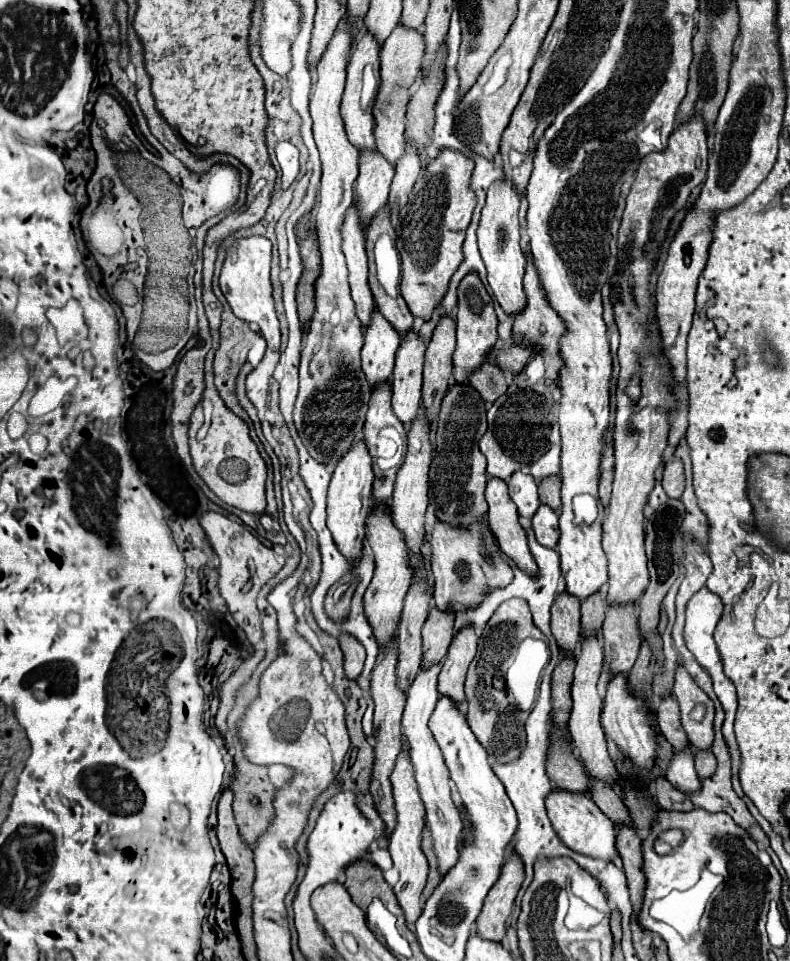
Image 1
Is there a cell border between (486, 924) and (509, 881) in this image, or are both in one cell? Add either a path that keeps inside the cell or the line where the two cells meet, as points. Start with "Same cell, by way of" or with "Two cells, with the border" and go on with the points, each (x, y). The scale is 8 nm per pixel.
Same cell, by way of (497, 901)

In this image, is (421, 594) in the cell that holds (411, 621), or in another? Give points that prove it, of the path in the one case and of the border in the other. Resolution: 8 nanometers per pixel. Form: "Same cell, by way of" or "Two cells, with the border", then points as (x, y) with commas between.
Same cell, by way of (414, 608)

